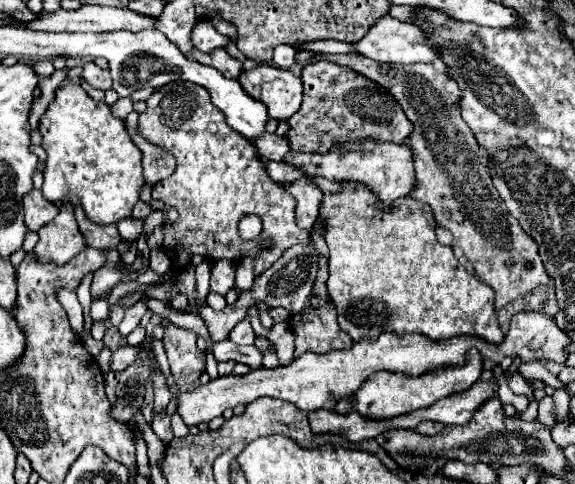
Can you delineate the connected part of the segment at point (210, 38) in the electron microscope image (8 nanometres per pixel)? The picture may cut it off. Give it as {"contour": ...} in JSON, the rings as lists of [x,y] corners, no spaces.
{"contour":[[[196,21],[194,29],[192,29],[194,49],[208,53],[208,51],[212,51],[216,47],[224,47],[226,43],[230,43],[230,39],[224,37],[222,33],[218,33],[210,21]]]}

